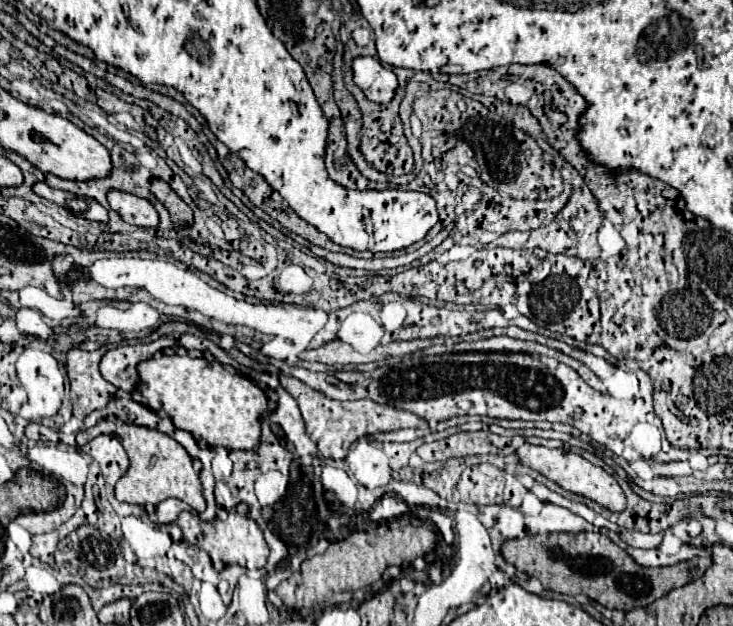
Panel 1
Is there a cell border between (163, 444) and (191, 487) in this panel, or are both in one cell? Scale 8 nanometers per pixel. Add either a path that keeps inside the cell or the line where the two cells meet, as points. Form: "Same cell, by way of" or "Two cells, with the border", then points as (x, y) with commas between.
Same cell, by way of (187, 463)

